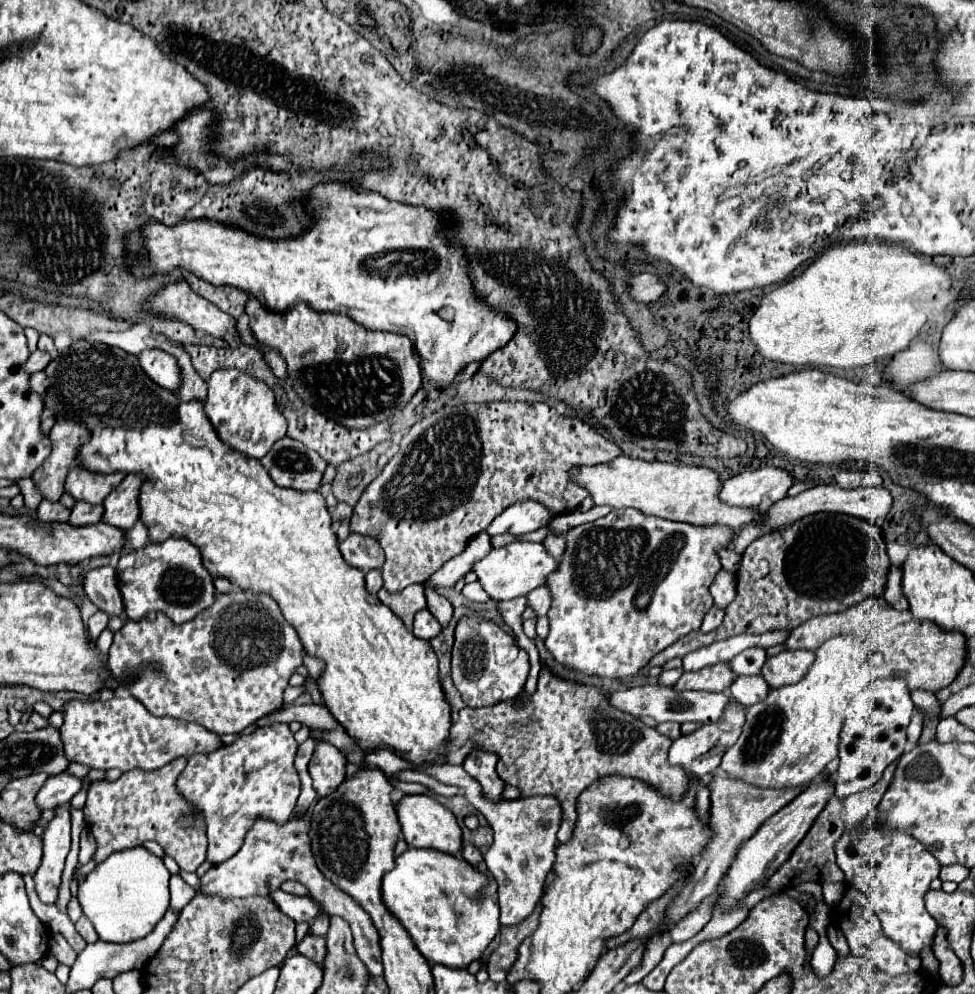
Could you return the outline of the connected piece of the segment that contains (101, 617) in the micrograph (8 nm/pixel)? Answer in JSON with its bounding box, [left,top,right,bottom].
[87,611,109,643]

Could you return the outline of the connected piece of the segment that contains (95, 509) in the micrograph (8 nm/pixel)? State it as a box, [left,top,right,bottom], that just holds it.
[67,501,103,527]

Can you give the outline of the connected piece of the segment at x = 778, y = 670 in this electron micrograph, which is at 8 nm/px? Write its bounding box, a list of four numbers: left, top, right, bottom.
[763,651,815,687]

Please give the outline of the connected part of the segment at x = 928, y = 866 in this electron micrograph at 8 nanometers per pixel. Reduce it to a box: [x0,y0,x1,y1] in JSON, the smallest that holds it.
[835,825,941,957]

